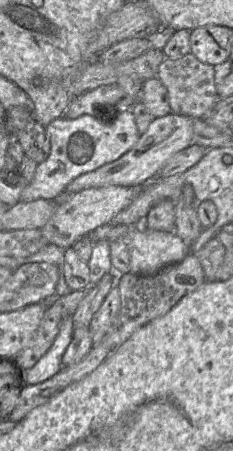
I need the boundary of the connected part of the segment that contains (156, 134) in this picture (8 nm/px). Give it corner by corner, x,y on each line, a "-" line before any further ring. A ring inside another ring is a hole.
169,113
154,118
148,129
139,136
137,143
116,161
105,164
98,169
87,172
71,181
66,194
75,194
89,188
106,186
141,187
153,180
163,165
176,153
193,144
195,119

